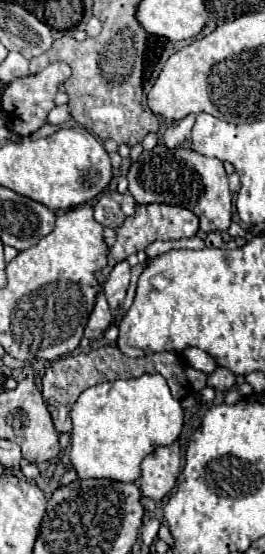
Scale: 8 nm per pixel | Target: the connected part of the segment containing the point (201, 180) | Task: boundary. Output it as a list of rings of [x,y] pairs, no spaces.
[[[157,144],[149,152],[141,152],[139,160],[131,164],[129,174],[129,192],[137,204],[177,204],[197,214],[203,232],[225,232],[231,226],[233,200],[229,190],[229,180],[223,168],[223,162],[217,158],[207,158],[189,148],[165,148]]]

